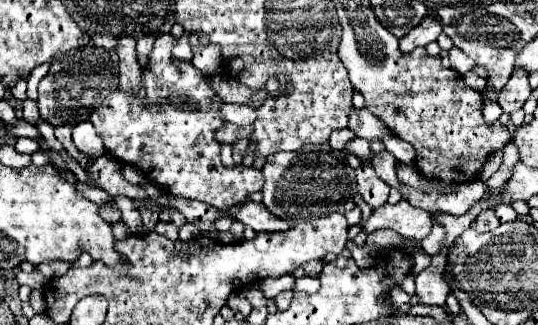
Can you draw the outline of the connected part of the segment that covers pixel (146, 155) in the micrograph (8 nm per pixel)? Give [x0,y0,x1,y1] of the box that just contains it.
[90,33,262,211]

